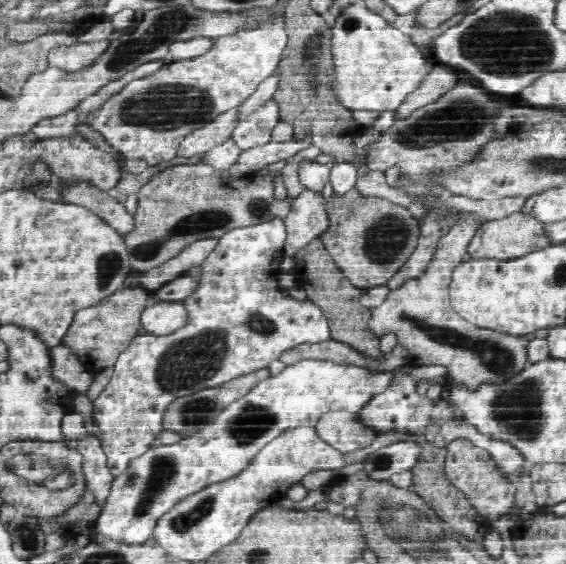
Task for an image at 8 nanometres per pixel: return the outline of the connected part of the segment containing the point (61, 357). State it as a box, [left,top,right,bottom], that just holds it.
[51,342,93,394]

